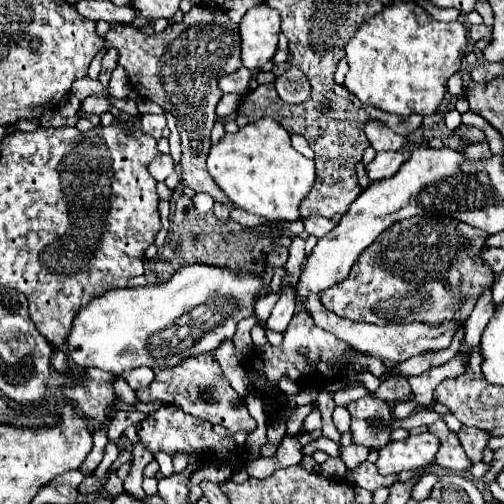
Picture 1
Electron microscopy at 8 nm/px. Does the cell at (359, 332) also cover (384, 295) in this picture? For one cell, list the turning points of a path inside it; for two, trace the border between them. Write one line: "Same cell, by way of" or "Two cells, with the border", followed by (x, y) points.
Two cells, with the border (319, 297), (321, 303), (329, 311), (349, 321), (367, 322), (368, 324), (380, 326), (416, 322), (439, 326), (453, 321), (459, 324)

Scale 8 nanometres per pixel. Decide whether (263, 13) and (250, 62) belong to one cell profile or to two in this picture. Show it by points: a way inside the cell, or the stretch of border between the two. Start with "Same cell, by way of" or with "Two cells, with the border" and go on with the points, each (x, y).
Same cell, by way of (257, 52)

